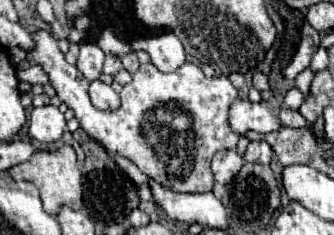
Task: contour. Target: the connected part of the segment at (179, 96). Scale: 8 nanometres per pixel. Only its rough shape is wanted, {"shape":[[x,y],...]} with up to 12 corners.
{"shape":[[49,30],[27,60],[81,128],[161,186],[211,192],[211,158],[243,134],[237,90],[185,62],[141,64],[115,112]]}

